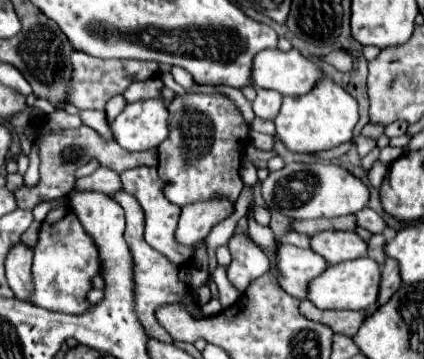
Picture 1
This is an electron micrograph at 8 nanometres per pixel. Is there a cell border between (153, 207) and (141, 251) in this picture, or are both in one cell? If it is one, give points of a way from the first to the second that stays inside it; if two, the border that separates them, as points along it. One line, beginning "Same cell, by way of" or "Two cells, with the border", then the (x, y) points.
Two cells, with the border (123, 188), (136, 197), (140, 202), (141, 208), (144, 210), (144, 237), (146, 243), (160, 251), (160, 253), (163, 253), (178, 266)

